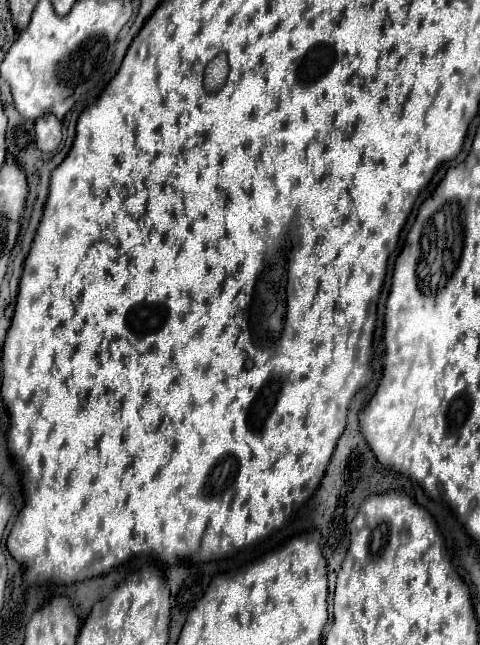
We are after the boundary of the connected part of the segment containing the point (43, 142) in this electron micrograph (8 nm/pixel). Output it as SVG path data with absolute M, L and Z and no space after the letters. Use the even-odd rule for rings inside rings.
M44 115L36 121L36 145L40 151L50 153L62 141L62 123L54 115Z

